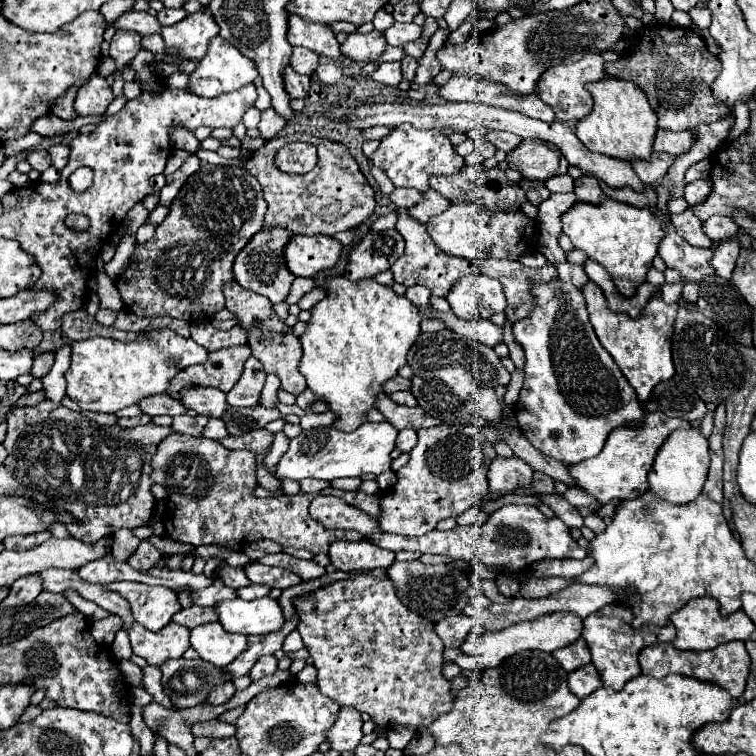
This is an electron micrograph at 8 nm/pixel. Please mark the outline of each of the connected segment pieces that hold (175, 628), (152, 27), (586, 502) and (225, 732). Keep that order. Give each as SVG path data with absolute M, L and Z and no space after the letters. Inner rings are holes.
M173 621L155 633L147 631L139 623L133 623L127 633L133 653L143 657L149 665L159 667L167 659L183 657L183 653L189 649L189 629Z
M135 9L123 13L113 25L117 31L135 31L139 35L151 35L161 31L157 17L153 17L147 11L135 11Z
M571 487L571 489L567 489L563 495L561 495L563 499L567 499L573 507L595 507L595 509L599 509L601 505L597 503L597 501L593 501L591 497L587 497L585 495L585 491L579 491L577 487Z
M215 719L215 721L205 721L205 723L195 723L191 731L195 737L233 737L235 725L221 723Z

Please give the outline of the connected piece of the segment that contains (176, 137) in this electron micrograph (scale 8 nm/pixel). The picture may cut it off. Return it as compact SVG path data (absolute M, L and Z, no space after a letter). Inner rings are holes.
M183 127L169 129L169 135L171 135L171 143L173 143L175 149L183 149L183 151L189 151L189 153L195 153L199 149L197 137Z

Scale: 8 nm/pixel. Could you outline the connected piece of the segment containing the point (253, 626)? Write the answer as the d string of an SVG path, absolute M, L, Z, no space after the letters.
M235 597L231 601L219 601L215 611L219 615L219 623L229 633L265 635L281 629L285 623L279 603L271 597L261 597L255 601Z

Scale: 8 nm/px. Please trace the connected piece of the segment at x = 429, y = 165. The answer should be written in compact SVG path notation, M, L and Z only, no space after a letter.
M399 125L393 127L387 137L381 139L377 151L371 157L371 163L381 167L387 177L393 181L395 187L415 187L419 191L429 189L429 177L431 175L449 175L455 173L465 165L465 159L453 151L451 141L437 133L435 129L413 129L411 125Z

